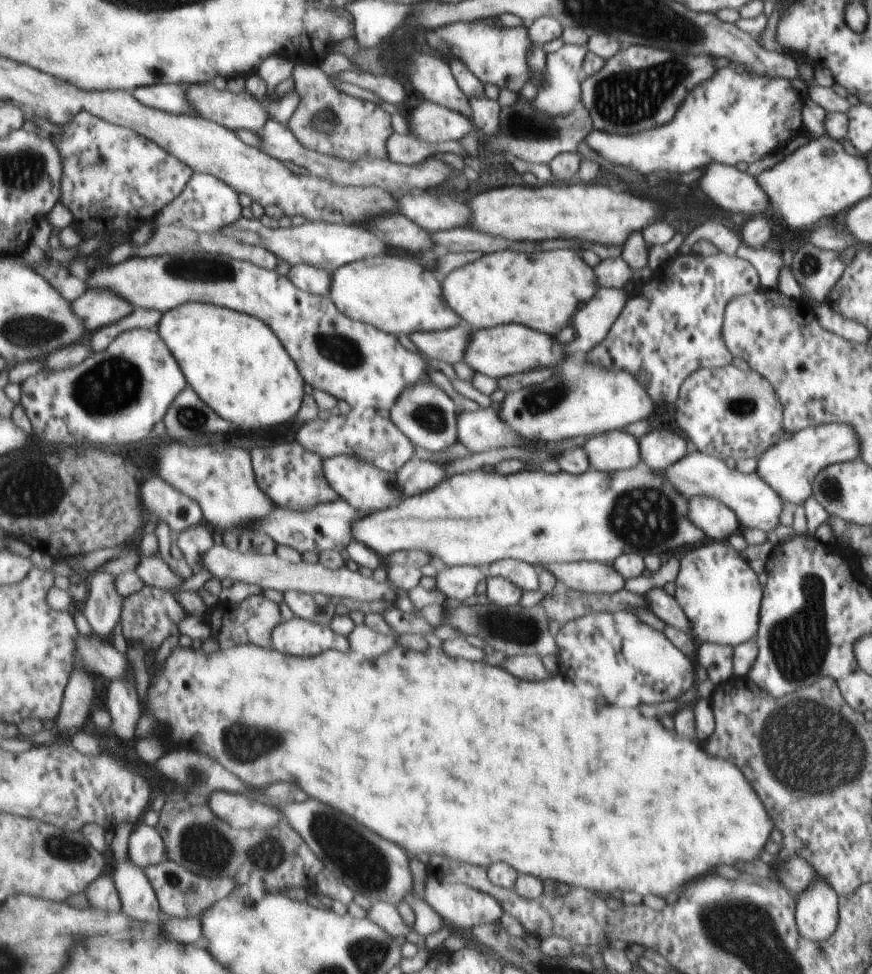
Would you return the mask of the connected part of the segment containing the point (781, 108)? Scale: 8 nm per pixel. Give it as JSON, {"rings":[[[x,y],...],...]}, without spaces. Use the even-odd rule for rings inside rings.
{"rings":[[[723,66],[709,81],[704,81],[695,89],[691,89],[682,104],[683,106],[676,111],[673,124],[625,137],[592,129],[583,140],[609,163],[630,167],[641,175],[648,175],[657,170],[685,174],[693,169],[705,167],[709,162],[719,162],[719,165],[729,164],[729,166],[737,162],[753,164],[762,160],[765,154],[771,154],[773,150],[777,152],[779,132],[781,132],[781,144],[785,144],[789,138],[795,136],[795,118],[797,118],[797,128],[801,128],[801,100],[795,88],[791,86],[790,80],[745,71],[739,74],[729,66]]]}

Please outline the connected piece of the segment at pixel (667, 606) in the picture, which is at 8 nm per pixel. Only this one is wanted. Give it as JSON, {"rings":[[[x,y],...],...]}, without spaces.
{"rings":[[[654,589],[647,592],[645,598],[648,603],[647,610],[651,611],[661,622],[691,636],[691,626],[673,597],[667,596],[661,589]]]}

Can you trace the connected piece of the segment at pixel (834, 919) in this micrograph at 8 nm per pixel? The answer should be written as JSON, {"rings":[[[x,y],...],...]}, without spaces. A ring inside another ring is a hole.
{"rings":[[[817,879],[799,896],[795,920],[803,939],[813,943],[827,941],[839,926],[839,897],[835,890]]]}

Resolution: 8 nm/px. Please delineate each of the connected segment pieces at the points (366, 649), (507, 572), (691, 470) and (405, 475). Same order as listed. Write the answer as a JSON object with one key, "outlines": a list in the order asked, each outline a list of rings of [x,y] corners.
{"outlines":[[[[364,625],[355,626],[346,637],[350,640],[351,651],[367,654],[367,658],[380,656],[387,650],[392,650],[397,642],[391,632],[379,633],[367,629]]],[[[514,559],[494,561],[486,566],[484,573],[487,577],[502,577],[514,586],[527,592],[538,590],[538,569],[528,563]]],[[[689,452],[675,464],[663,471],[670,484],[687,500],[695,496],[705,496],[718,499],[729,507],[739,519],[743,528],[754,529],[765,534],[775,531],[779,526],[779,515],[783,510],[784,502],[780,494],[769,486],[755,472],[741,474],[736,468],[729,468],[721,459],[714,458],[701,452]]],[[[414,457],[409,461],[406,461],[401,469],[395,472],[396,474],[396,487],[402,490],[403,499],[415,495],[420,494],[421,492],[433,489],[440,481],[442,481],[445,477],[443,466],[447,462],[442,464],[436,464],[429,461],[417,460]]]]}

